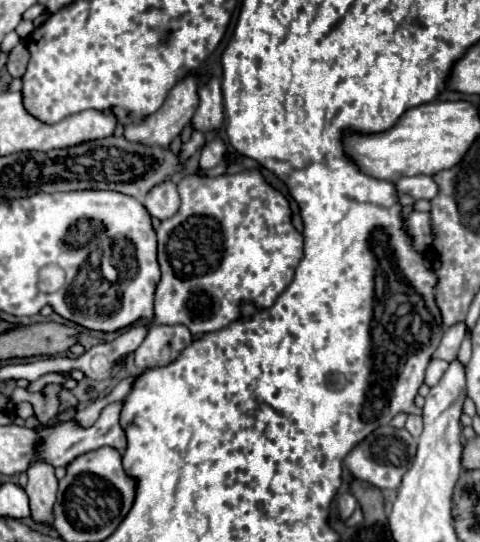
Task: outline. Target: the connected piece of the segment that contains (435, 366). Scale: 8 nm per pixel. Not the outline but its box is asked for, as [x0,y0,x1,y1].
[425,360,447,386]

